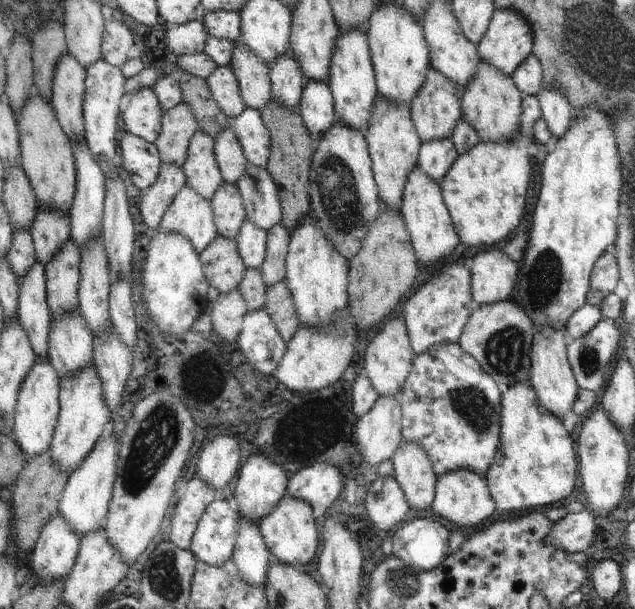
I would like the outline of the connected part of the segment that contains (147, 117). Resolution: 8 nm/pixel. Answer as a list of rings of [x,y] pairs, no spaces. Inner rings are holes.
[[[142,88],[126,99],[121,114],[126,131],[156,143],[163,130],[164,107],[153,89]]]

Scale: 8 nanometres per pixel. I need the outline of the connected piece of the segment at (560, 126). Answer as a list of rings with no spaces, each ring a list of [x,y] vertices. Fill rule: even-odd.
[[[543,86],[539,98],[549,130],[557,140],[561,140],[573,124],[572,108],[567,96],[557,88],[547,90],[547,87]]]

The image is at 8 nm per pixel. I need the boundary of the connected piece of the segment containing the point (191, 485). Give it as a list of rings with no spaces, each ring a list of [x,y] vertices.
[[[196,475],[193,476],[187,483],[184,496],[175,505],[170,532],[166,538],[177,543],[182,549],[189,550],[201,517],[218,497],[220,497],[219,492],[215,491],[208,482]]]

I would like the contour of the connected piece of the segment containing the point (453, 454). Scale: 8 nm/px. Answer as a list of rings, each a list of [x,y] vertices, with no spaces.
[[[459,343],[436,344],[429,351],[414,355],[413,362],[408,382],[395,396],[403,409],[405,440],[424,448],[431,457],[437,477],[447,471],[468,468],[487,478],[502,439],[502,390],[497,381]]]

